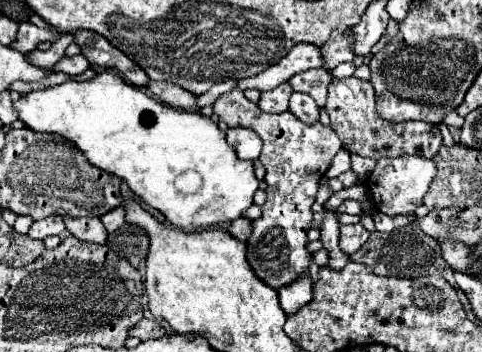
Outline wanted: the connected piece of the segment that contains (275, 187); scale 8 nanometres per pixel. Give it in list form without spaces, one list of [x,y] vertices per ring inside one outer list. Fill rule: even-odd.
[[[238,89],[218,97],[212,107],[214,115],[228,127],[248,127],[264,141],[260,163],[266,169],[264,181],[268,183],[268,199],[262,205],[262,217],[254,221],[254,231],[248,239],[248,261],[264,283],[278,289],[282,283],[290,283],[290,279],[298,279],[302,271],[308,271],[310,253],[306,251],[306,231],[312,223],[310,207],[314,203],[318,183],[334,155],[342,149],[342,143],[338,135],[320,121],[308,125],[292,111],[286,111],[284,115],[268,115]]]

